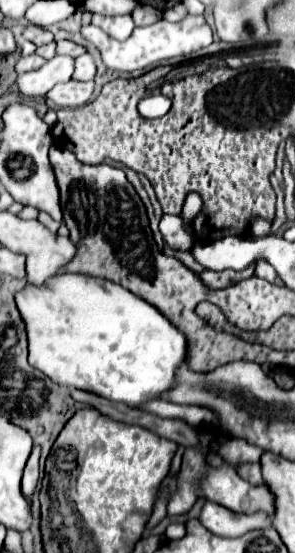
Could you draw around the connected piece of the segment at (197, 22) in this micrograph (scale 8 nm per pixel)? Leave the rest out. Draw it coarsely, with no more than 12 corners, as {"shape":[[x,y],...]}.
{"shape":[[203,16],[139,26],[123,42],[81,30],[105,68],[141,70],[213,42]]}

